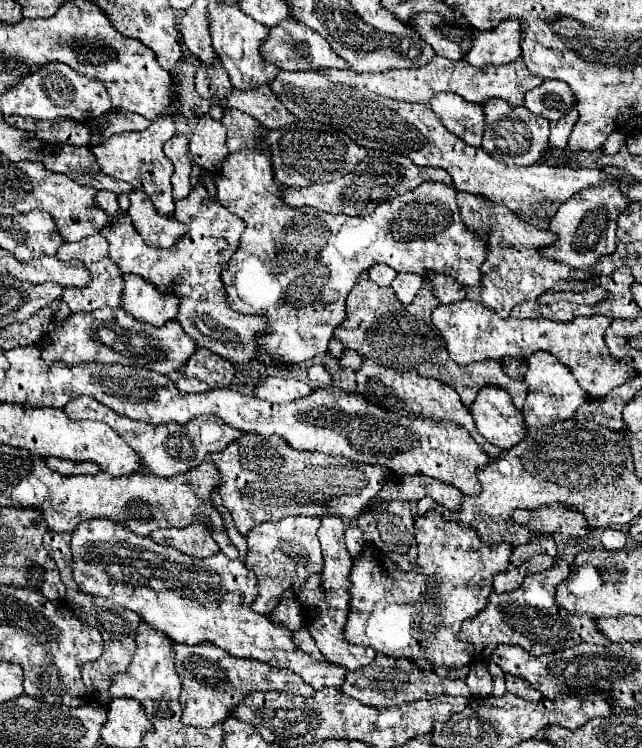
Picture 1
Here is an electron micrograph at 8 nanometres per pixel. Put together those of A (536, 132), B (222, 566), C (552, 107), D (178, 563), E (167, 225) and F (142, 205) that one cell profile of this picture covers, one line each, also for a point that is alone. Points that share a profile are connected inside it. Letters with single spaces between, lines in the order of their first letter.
A
B D
C
E F

